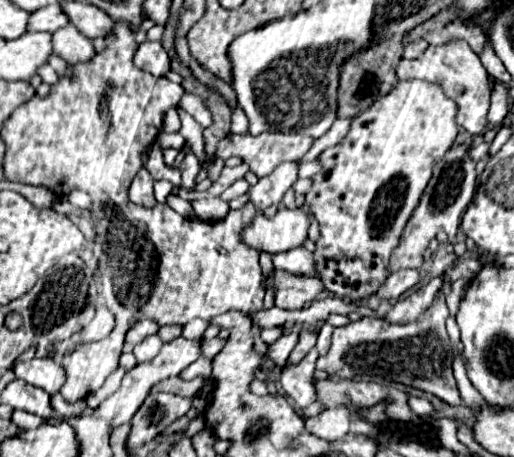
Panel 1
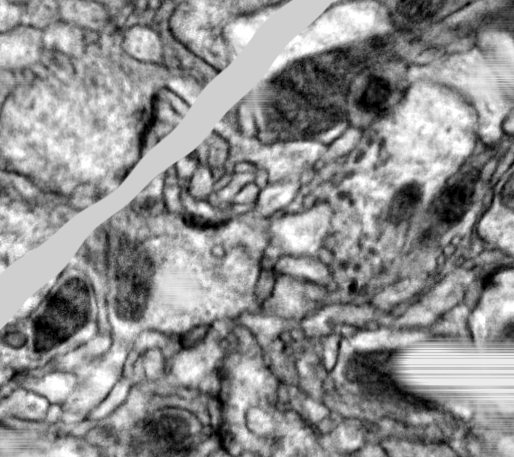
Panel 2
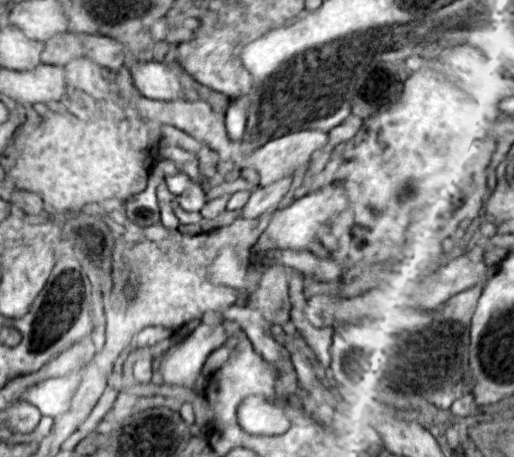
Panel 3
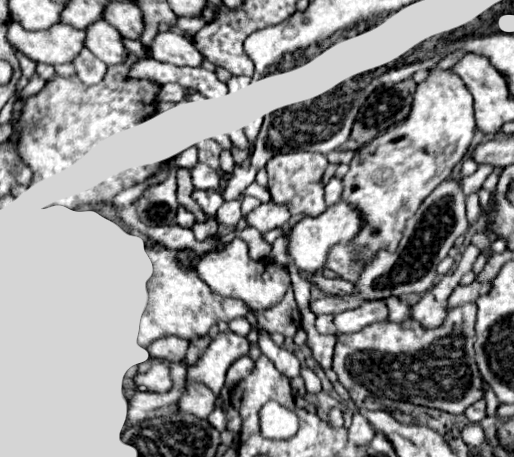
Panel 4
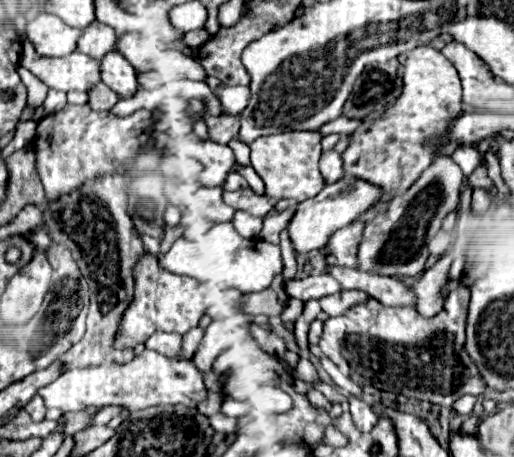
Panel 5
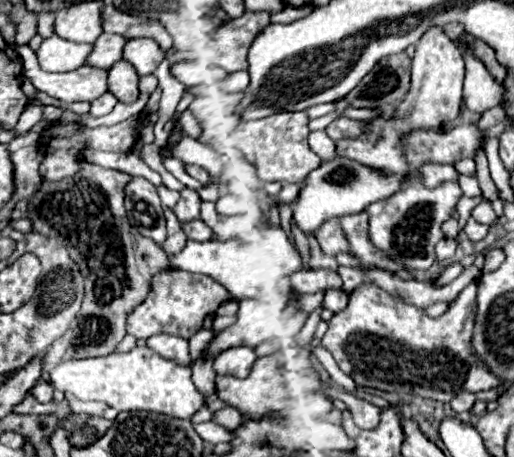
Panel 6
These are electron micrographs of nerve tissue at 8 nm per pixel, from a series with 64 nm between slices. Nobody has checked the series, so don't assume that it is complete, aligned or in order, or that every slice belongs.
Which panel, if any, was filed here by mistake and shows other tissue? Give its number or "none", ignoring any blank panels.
none

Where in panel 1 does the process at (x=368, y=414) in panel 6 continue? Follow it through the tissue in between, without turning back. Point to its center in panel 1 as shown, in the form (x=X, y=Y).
(x=332, y=424)

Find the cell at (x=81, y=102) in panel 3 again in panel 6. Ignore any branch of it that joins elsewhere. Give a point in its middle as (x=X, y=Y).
(x=102, y=106)

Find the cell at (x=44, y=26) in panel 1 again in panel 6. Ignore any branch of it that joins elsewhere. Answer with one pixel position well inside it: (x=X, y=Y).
(x=107, y=51)

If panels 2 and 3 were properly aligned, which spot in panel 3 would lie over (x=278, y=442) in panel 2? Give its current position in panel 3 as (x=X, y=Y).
(x=278, y=439)

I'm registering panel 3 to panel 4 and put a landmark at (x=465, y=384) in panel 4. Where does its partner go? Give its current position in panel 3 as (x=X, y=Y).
(x=454, y=378)

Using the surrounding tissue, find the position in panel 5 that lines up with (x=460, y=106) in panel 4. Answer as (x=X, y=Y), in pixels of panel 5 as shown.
(x=446, y=86)

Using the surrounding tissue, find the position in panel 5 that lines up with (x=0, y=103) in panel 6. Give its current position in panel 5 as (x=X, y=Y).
(x=0, y=92)

